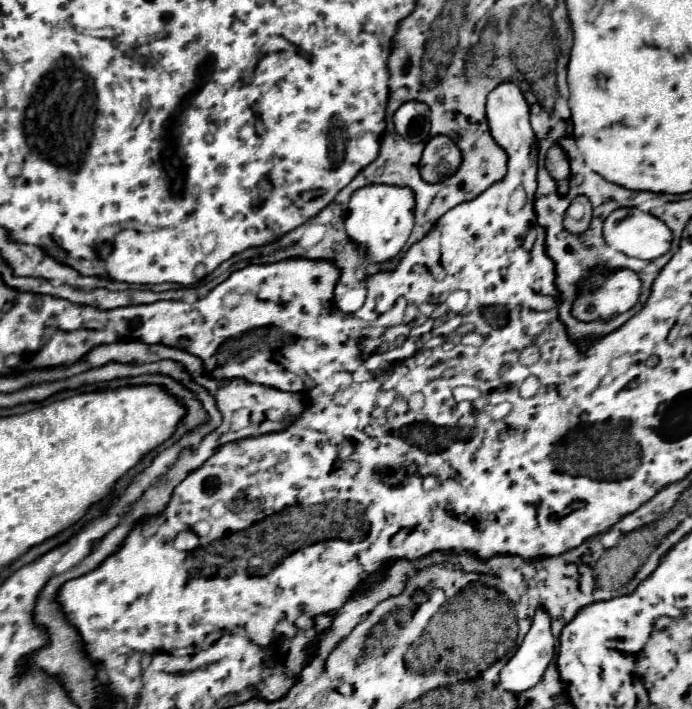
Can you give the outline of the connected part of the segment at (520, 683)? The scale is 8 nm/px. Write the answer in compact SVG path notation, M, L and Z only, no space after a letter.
M538 607L526 639L500 673L500 685L512 693L532 689L542 679L552 657L554 639L550 635L550 615L544 607Z

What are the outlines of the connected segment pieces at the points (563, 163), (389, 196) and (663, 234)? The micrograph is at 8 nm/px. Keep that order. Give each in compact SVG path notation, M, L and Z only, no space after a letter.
M550 149L548 151L548 171L558 181L560 193L568 191L568 159L564 157L562 149Z
M366 185L352 193L348 203L346 233L350 241L374 263L394 259L404 247L414 225L414 197L410 189L394 185Z
M632 207L632 209L616 209L608 215L608 219L604 221L604 241L612 249L616 249L628 257L652 261L652 259L658 259L668 253L672 233L658 217Z

